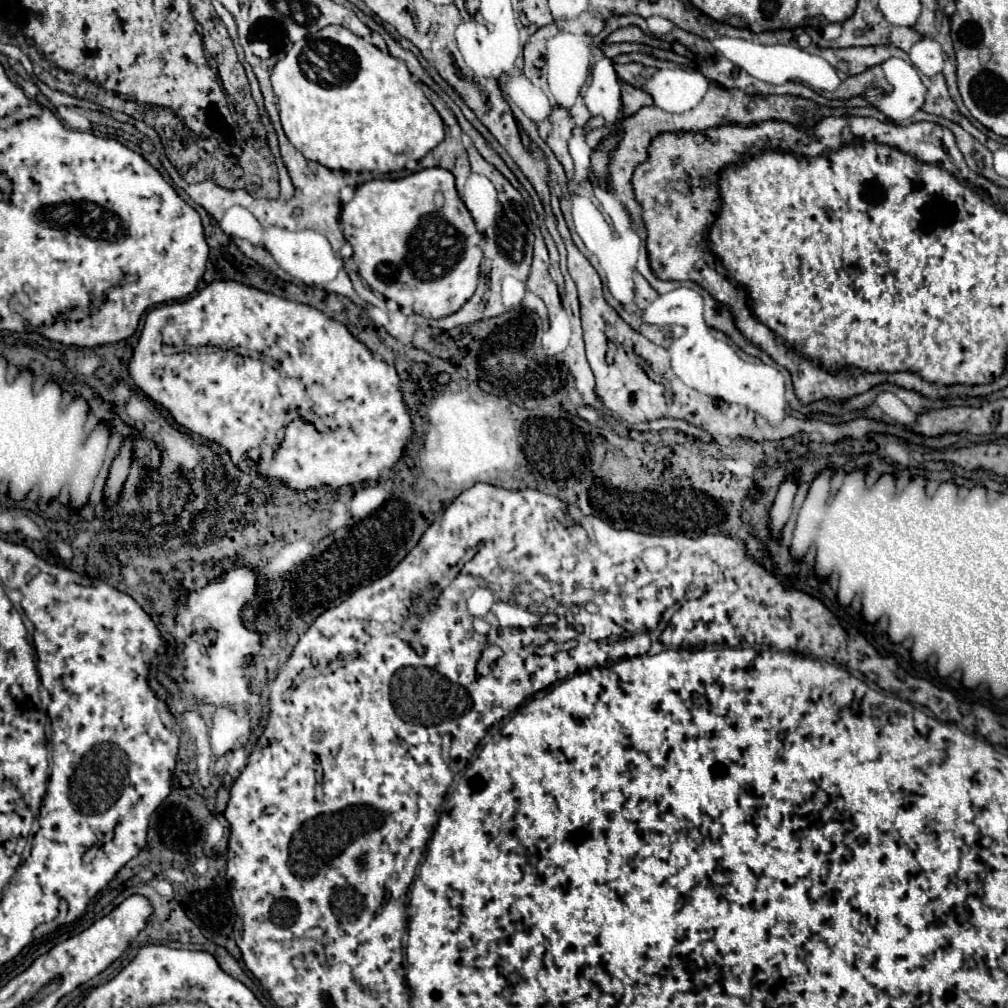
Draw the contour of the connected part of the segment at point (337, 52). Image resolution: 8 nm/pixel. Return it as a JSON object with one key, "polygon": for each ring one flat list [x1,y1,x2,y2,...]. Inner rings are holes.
{"polygon":[[328,25,294,43,274,65,270,81,278,97,278,113,286,137,308,161,316,161,328,169,400,171,408,159,422,159,444,139,442,119,422,89,412,81,406,63,380,51,346,27]]}

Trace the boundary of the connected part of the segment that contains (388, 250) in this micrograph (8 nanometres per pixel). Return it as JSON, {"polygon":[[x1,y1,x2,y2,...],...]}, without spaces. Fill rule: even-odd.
{"polygon":[[430,167,400,179,372,179,362,183,356,189,354,199,342,205,340,227,354,249,352,261,358,265,358,273,368,287,382,293,388,283,404,283,416,299,414,313,418,315,432,319,452,315,472,297,476,289,482,261,482,235,476,231,470,211,456,193,452,173,442,167]]}

